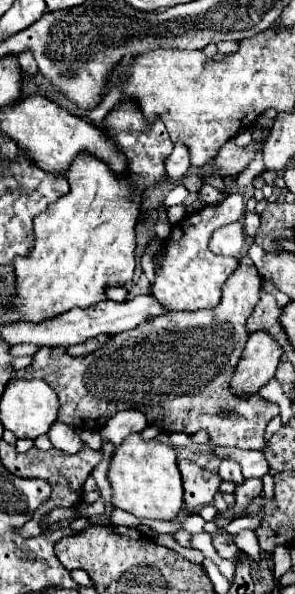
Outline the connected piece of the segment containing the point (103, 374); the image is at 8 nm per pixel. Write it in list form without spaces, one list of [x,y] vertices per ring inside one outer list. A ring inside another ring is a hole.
[[[243,256],[239,268],[227,278],[221,302],[215,308],[169,312],[139,328],[111,336],[103,348],[87,356],[71,358],[61,346],[41,346],[31,356],[33,364],[17,370],[17,378],[45,380],[59,398],[59,420],[69,426],[99,430],[115,412],[133,408],[147,416],[149,426],[163,428],[165,434],[205,430],[211,450],[217,446],[263,450],[263,428],[271,418],[279,416],[279,406],[259,394],[235,394],[231,390],[235,364],[229,364],[229,358],[245,348],[249,336],[245,322],[259,296],[261,276],[251,258]],[[219,408],[235,410],[237,414],[223,418]]]

